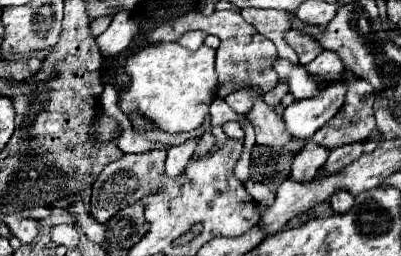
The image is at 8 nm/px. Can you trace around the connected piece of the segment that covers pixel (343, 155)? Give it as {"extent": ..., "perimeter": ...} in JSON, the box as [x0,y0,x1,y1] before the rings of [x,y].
{"extent":[324,143,364,173],"perimeter":[[[348,143],[348,145],[342,145],[338,149],[332,149],[324,169],[328,173],[332,173],[336,169],[342,169],[342,167],[350,165],[352,161],[356,161],[362,155],[362,147],[364,147],[364,143]]]}

